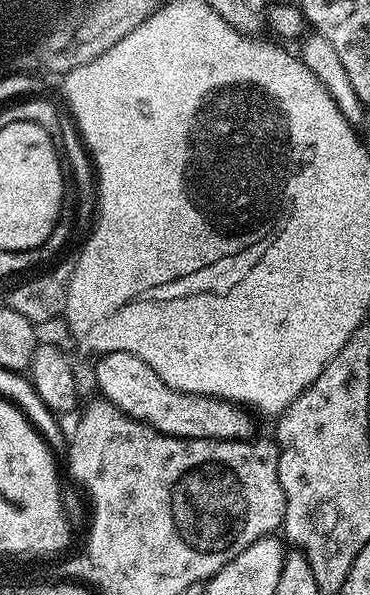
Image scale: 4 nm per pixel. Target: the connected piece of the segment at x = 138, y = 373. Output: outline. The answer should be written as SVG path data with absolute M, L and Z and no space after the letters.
M113 351L101 356L94 363L94 368L98 382L97 394L101 398L108 400L118 411L123 411L129 419L146 423L160 433L185 439L240 439L243 441L249 440L255 434L253 414L239 409L226 399L184 393L172 389L172 385L164 385L164 381L156 377L154 370L132 353Z

